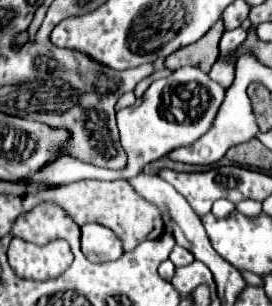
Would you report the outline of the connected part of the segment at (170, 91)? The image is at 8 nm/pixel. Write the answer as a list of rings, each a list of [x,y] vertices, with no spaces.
[[[194,66],[178,68],[170,76],[152,82],[152,86],[146,90],[146,94],[140,100],[136,100],[134,106],[124,108],[116,114],[122,148],[128,154],[126,170],[110,171],[75,158],[68,158],[68,160],[54,162],[44,172],[37,172],[36,176],[27,183],[50,180],[58,186],[58,184],[70,184],[70,182],[84,179],[128,180],[136,176],[148,162],[158,160],[160,156],[166,156],[174,148],[188,146],[194,140],[198,140],[210,128],[222,104],[222,98],[224,98],[224,88],[216,84],[214,80],[210,80],[210,76],[204,74],[200,68],[194,68]]]

